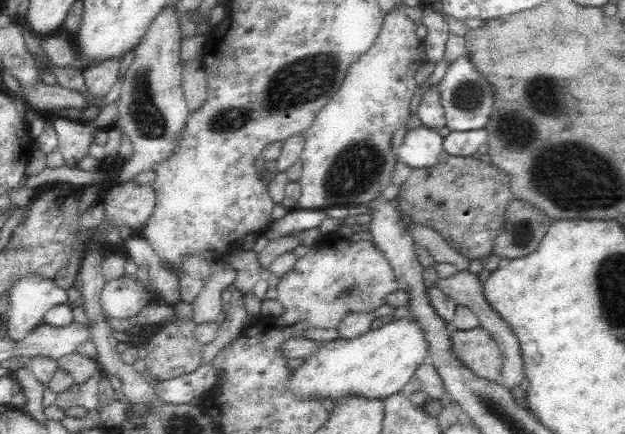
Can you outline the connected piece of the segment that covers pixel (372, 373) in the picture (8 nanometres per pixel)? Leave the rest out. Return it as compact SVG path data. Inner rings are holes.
M410 314L383 324L378 329L370 329L367 333L355 339L335 339L323 341L315 356L307 359L307 363L297 371L291 381L291 390L299 398L317 396L319 400L325 396L331 396L334 401L345 397L363 398L386 398L399 393L411 379L415 378L416 372L431 359L429 344L425 338L425 328Z

